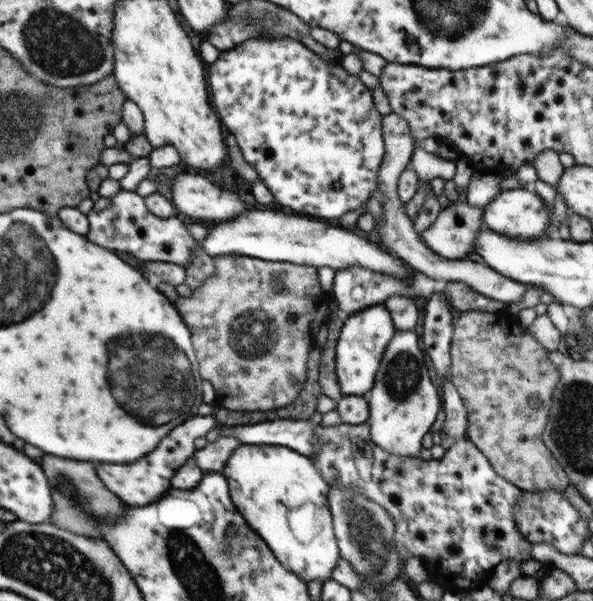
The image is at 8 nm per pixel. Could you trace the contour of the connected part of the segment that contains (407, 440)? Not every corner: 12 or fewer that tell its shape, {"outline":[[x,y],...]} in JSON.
{"outline":[[397,330],[370,391],[370,438],[420,456],[440,412],[415,330]]}

